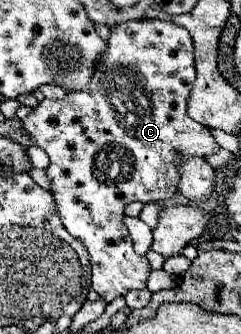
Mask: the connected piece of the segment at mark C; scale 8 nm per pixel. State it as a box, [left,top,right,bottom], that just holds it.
[22,20,220,302]

